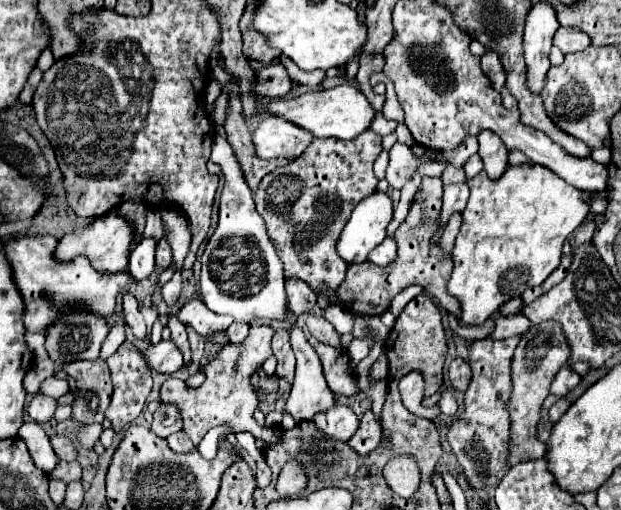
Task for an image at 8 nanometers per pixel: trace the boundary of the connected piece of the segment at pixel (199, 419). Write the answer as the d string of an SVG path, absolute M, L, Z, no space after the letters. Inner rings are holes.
M252 325L248 337L240 343L240 345L226 345L218 357L202 367L202 371L206 373L206 381L202 387L192 389L188 385L182 385L180 379L170 377L162 389L160 389L160 399L164 403L176 403L182 417L184 417L184 433L188 433L188 437L192 439L192 443L200 443L202 437L218 425L232 425L234 433L251 432L253 435L264 440L269 446L274 446L278 442L278 437L274 429L265 429L260 427L253 418L254 410L259 402L252 387L250 387L250 375L256 371L256 367L260 363L264 363L264 359L268 359L272 355L270 349L270 341L272 341L274 331L266 325Z

